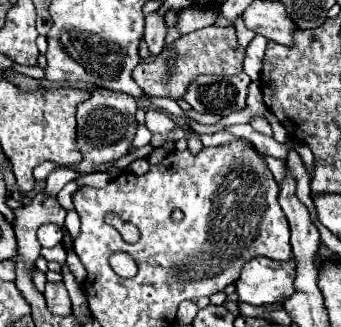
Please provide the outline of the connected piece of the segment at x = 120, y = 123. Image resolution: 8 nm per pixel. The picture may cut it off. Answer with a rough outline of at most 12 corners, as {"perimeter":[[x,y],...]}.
{"perimeter":[[94,89],[78,105],[82,175],[128,153],[136,101]]}

